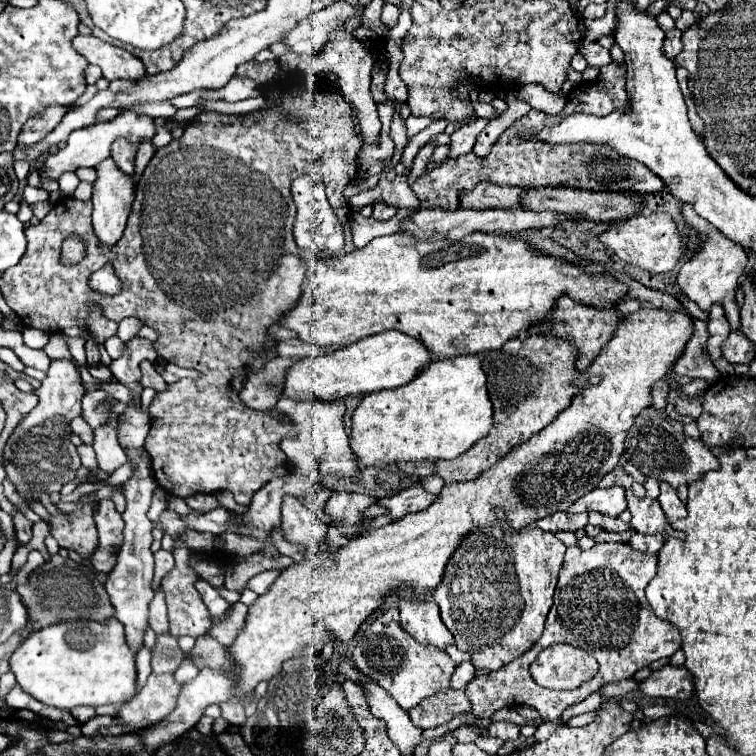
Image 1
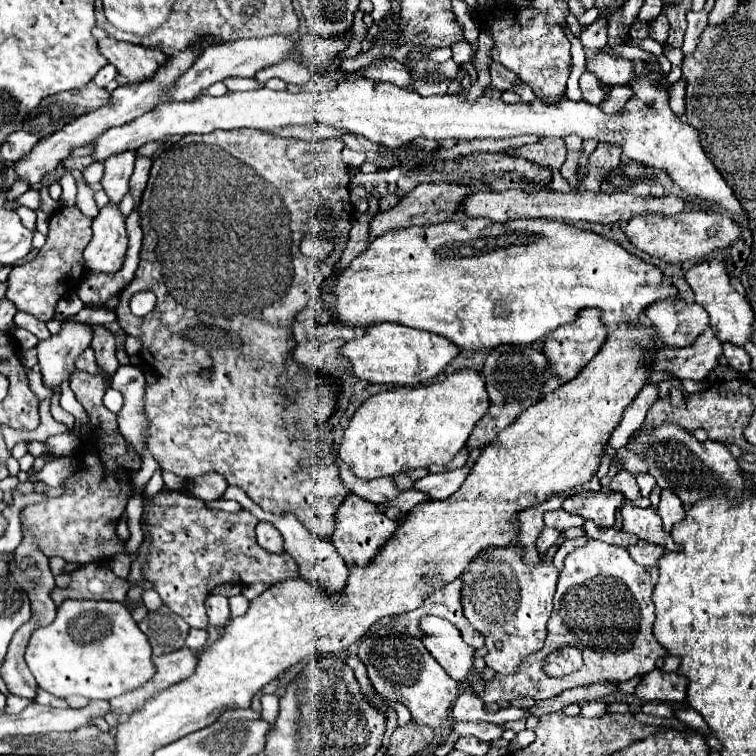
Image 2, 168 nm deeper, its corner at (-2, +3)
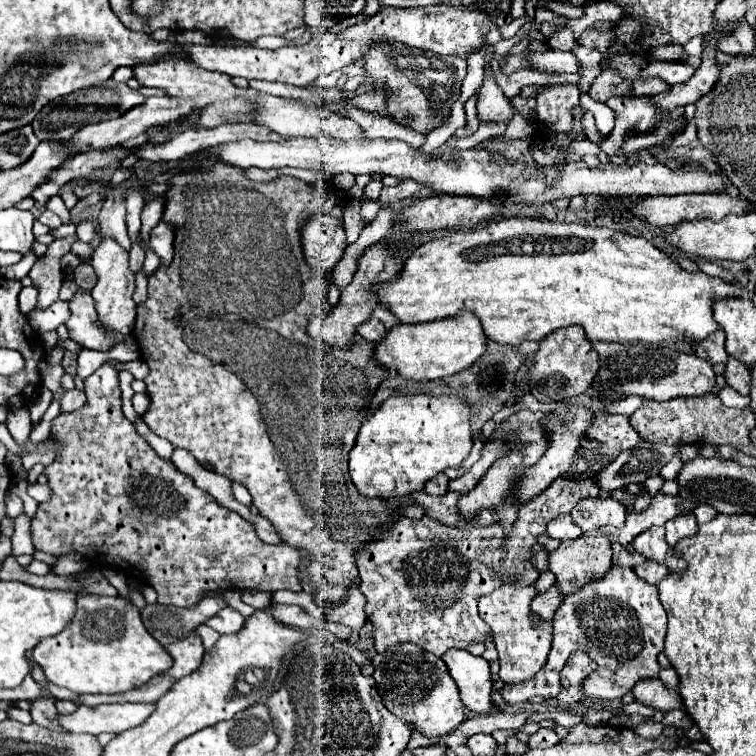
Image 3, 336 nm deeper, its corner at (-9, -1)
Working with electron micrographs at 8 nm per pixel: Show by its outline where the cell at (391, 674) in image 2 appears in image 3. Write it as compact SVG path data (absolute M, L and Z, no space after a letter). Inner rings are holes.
M406 643L396 645L386 653L376 653L372 665L378 693L386 709L396 717L402 717L406 723L412 723L418 733L426 737L442 737L452 733L464 721L458 689L454 689L454 679L440 657Z

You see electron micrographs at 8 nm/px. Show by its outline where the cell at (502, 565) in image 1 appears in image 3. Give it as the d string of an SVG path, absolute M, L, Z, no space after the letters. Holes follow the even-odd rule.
M502 585L494 593L482 597L480 603L478 603L480 617L490 625L490 629L494 633L494 645L496 645L498 663L500 663L500 679L506 685L524 683L524 681L532 679L544 667L546 657L550 653L550 645L552 645L552 623L550 621L542 621L538 627L534 627L532 625L532 619L530 619L530 613L532 613L530 611L530 603L532 603L534 595L536 595L534 587L522 587L522 589L518 589L518 585Z

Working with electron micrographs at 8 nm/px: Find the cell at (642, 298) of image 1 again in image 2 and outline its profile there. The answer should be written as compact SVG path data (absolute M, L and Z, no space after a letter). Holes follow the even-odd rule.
M683 299L655 301L645 309L645 315L655 325L661 342L668 347L684 348L707 329L707 311L697 303L685 303Z

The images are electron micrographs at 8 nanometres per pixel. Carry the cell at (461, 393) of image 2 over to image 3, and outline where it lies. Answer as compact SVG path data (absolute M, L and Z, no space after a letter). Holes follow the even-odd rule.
M406 395L406 397L390 397L386 399L378 409L376 413L360 427L360 433L356 437L356 443L350 451L350 477L352 477L352 483L356 485L358 493L364 495L364 497L370 497L370 499L390 499L390 497L408 497L410 493L414 491L422 491L424 489L424 483L434 479L438 473L442 473L444 469L448 467L460 467L460 463L468 457L470 449L472 449L472 435L470 435L470 423L468 423L468 417L470 417L470 405L466 405L466 401L462 401L462 397L434 397L434 395Z

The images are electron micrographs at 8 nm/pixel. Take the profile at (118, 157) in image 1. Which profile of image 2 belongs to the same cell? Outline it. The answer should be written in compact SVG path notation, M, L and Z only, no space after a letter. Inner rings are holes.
M135 153L111 155L107 157L107 161L103 161L103 165L105 165L105 173L101 179L103 191L107 193L109 201L119 203L123 195L129 191L129 179L135 165Z

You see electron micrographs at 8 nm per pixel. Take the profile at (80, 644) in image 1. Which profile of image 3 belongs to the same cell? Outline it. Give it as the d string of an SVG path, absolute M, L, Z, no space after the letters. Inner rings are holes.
M80 595L78 613L66 631L56 637L42 639L32 659L42 667L44 675L74 693L126 693L142 687L156 675L170 669L170 653L148 633L140 619L140 609L124 597Z

